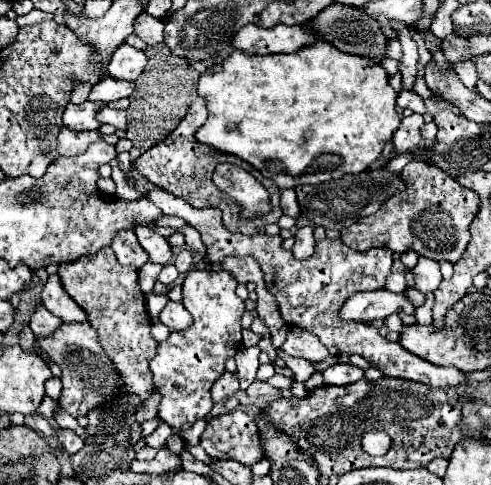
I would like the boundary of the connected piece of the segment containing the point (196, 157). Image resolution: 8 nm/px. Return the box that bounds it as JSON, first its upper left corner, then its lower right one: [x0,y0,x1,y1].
[135,98,283,234]

